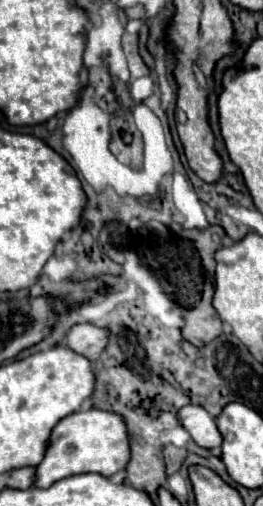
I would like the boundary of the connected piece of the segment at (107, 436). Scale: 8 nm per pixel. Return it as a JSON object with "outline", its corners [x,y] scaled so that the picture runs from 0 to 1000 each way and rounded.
{"outline":[[[342,806],[319,814],[281,814],[213,838],[167,909],[137,921],[137,960],[183,964],[251,941],[327,933],[365,933],[418,945],[471,921],[487,921],[487,850],[471,850],[471,826],[456,826],[456,818]]]}

